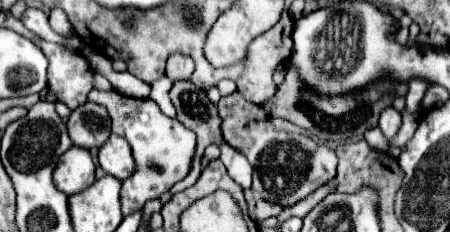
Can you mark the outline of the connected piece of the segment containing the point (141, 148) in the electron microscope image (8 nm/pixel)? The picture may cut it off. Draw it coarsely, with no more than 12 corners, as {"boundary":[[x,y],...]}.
{"boundary":[[92,90],[136,172],[122,182],[122,214],[182,180],[196,134],[150,98]]}

